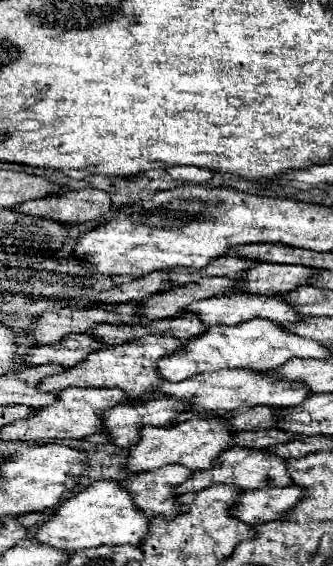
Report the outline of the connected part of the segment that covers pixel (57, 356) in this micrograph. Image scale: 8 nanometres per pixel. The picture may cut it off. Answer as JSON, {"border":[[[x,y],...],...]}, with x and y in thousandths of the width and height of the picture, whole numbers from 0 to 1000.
{"border":[[[264,588],[198,592],[174,606],[90,613],[72,627],[72,641],[78,645],[162,641],[162,645],[186,645],[186,648],[222,648],[222,641],[240,641],[240,634],[252,634],[252,627],[264,627],[300,613],[306,610]]]}

